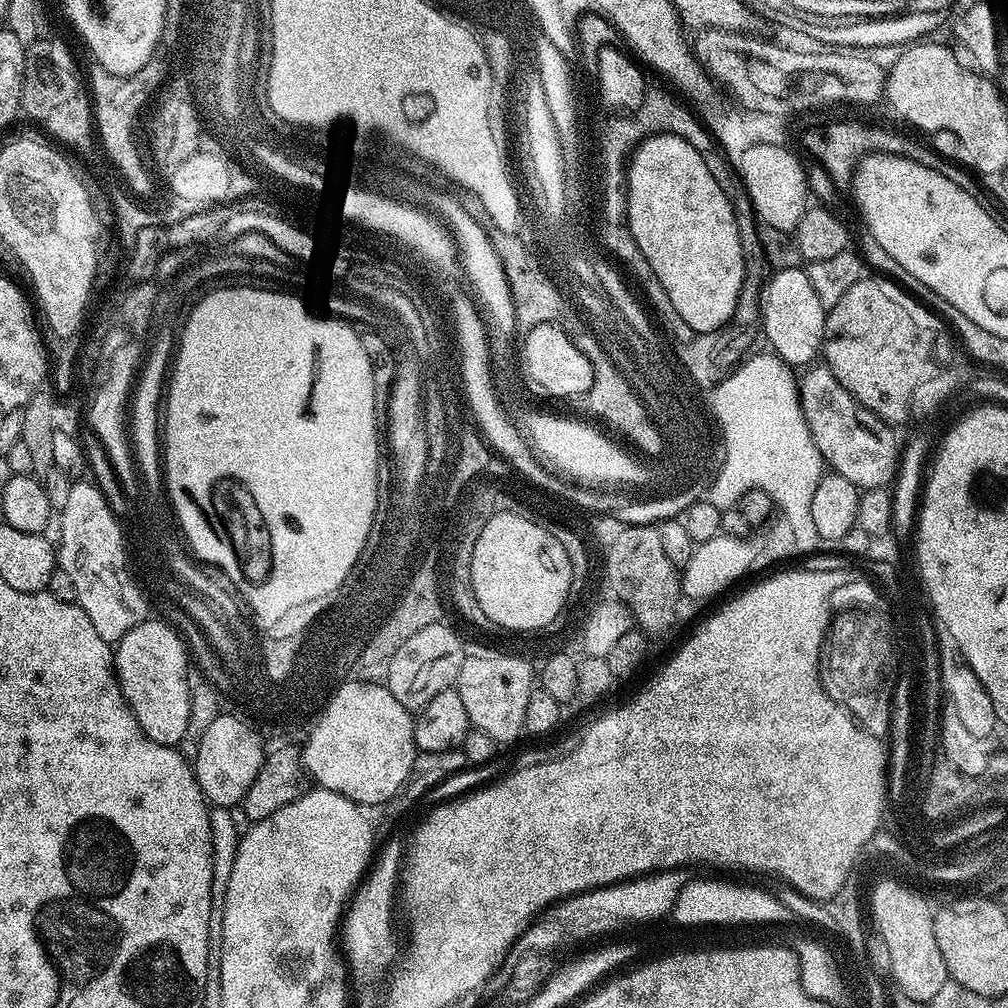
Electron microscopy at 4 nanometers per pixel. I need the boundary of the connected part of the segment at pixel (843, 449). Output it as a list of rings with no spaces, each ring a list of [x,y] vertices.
[[[809,367],[805,371],[809,372],[799,377],[799,394],[802,414],[825,465],[842,478],[850,478],[861,490],[888,488],[896,478],[902,451],[901,445],[896,445],[897,429],[863,408],[829,368],[816,367]]]

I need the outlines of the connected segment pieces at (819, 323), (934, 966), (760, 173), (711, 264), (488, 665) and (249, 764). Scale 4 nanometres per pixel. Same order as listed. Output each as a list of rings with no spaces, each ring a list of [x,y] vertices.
[[[784,268],[771,273],[771,280],[763,290],[761,302],[762,336],[768,339],[767,346],[779,356],[785,364],[808,366],[812,360],[821,355],[822,345],[826,339],[824,334],[824,318],[826,309],[818,302],[818,294],[814,294],[814,286],[810,286],[807,271],[801,268]]]
[[[882,879],[874,892],[876,918],[892,952],[898,987],[910,998],[927,1005],[950,978],[942,950],[938,950],[938,938],[934,938],[934,908],[912,886],[893,879]]]
[[[755,144],[739,153],[738,171],[741,180],[744,181],[744,190],[748,192],[753,210],[756,212],[757,221],[766,229],[773,228],[776,232],[795,233],[802,214],[810,207],[808,200],[808,180],[804,177],[804,168],[800,160],[792,152],[787,152],[787,147],[779,144]]]
[[[651,136],[648,140],[644,140],[641,144],[636,145],[630,159],[627,161],[626,207],[626,227],[628,232],[633,236],[634,242],[638,244],[638,248],[642,250],[642,254],[645,255],[646,261],[650,264],[650,270],[657,276],[662,290],[665,291],[664,300],[667,303],[672,303],[672,308],[680,315],[681,322],[686,327],[693,328],[692,332],[696,334],[714,332],[723,328],[731,320],[735,312],[735,306],[738,304],[739,291],[742,290],[742,245],[739,242],[738,225],[735,222],[731,202],[727,194],[723,192],[722,186],[718,186],[718,182],[714,182],[714,174],[710,174],[710,170],[706,170],[706,162],[702,162],[702,154],[698,154],[698,150],[694,150],[694,146],[690,146],[690,142],[686,142],[677,136]]]
[[[489,651],[485,655],[465,655],[454,687],[462,698],[462,706],[466,706],[468,723],[475,731],[494,738],[498,746],[512,744],[525,735],[526,702],[530,702],[534,690],[530,662],[523,655],[512,656],[516,654],[508,652]]]
[[[221,714],[207,727],[195,746],[194,771],[204,799],[217,808],[235,809],[243,801],[254,778],[258,778],[258,770],[266,755],[263,738],[246,721]]]

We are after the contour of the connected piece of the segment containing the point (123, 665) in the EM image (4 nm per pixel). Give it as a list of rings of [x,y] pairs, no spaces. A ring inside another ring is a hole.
[[[145,618],[134,630],[126,633],[117,644],[114,645],[114,667],[116,677],[120,683],[122,694],[146,738],[150,738],[159,744],[179,745],[180,739],[187,737],[187,726],[190,722],[191,696],[194,687],[193,681],[188,681],[188,662],[190,652],[180,641],[181,633],[171,623],[160,618]]]

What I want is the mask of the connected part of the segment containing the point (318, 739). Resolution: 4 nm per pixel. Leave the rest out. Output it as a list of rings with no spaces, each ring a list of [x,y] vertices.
[[[346,686],[334,698],[332,708],[324,716],[324,724],[316,727],[316,736],[310,742],[304,740],[302,744],[302,759],[304,771],[309,777],[316,779],[319,787],[337,792],[352,800],[355,804],[369,806],[368,804],[387,805],[394,801],[398,793],[408,783],[412,773],[415,758],[418,753],[414,742],[413,713],[407,712],[394,698],[389,690],[379,686]]]

